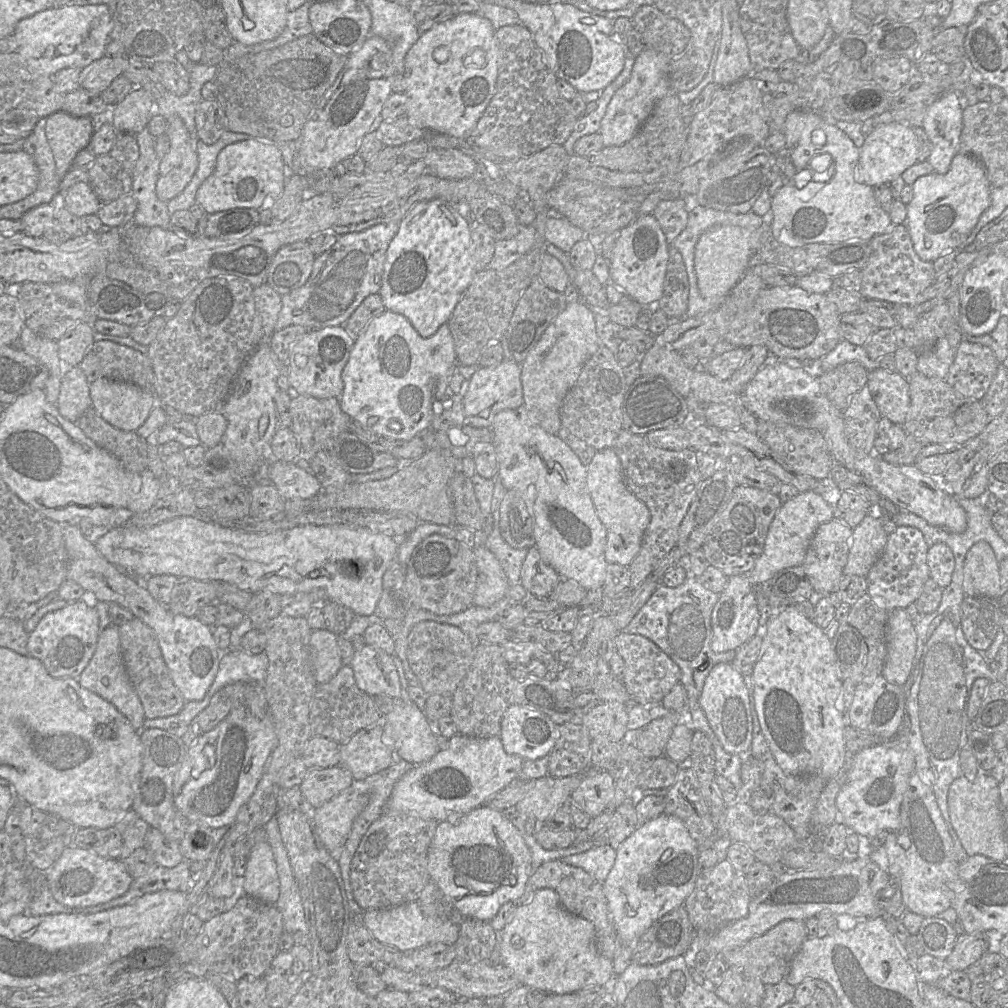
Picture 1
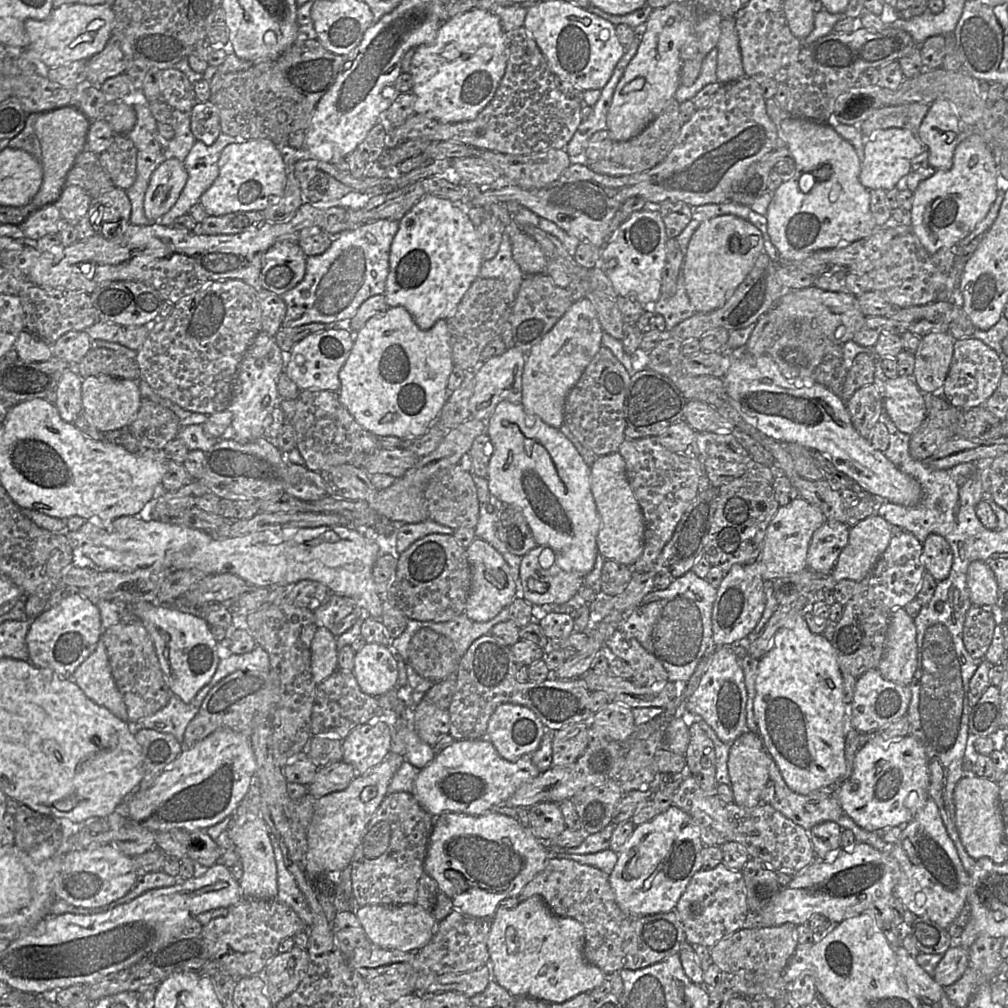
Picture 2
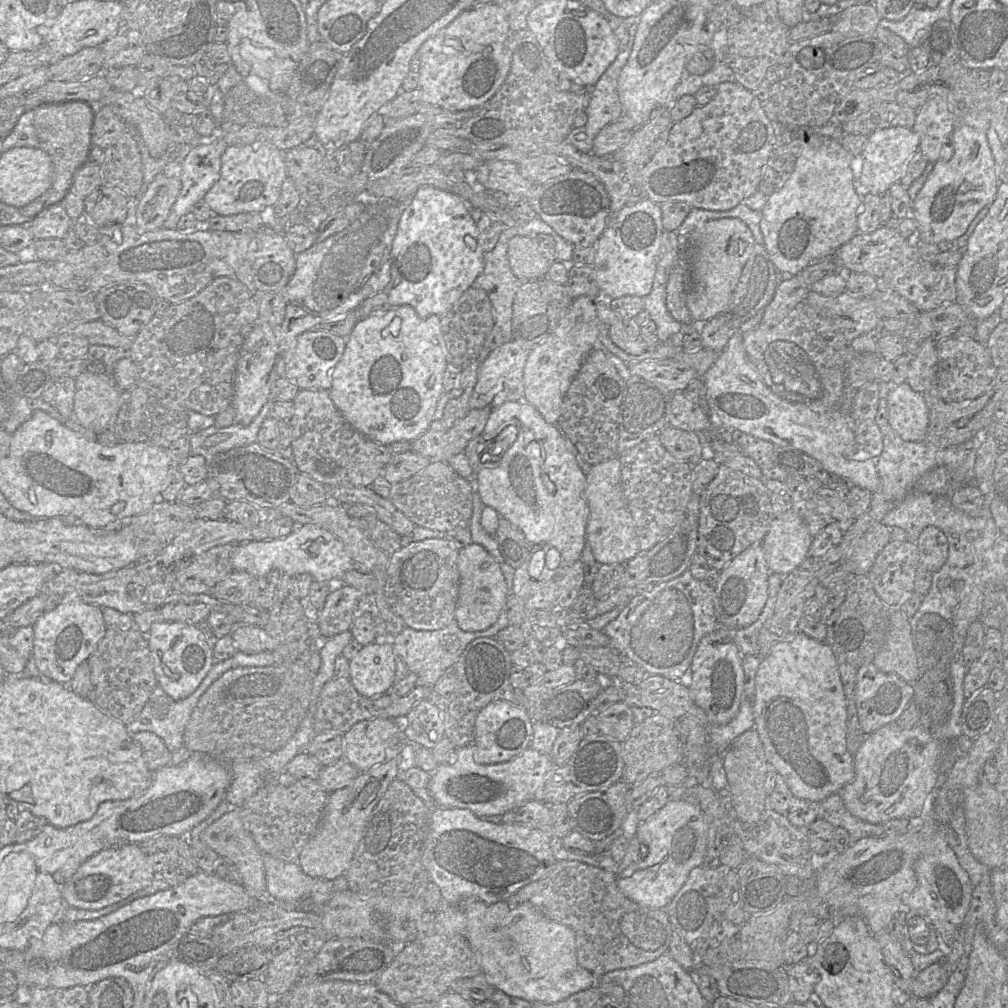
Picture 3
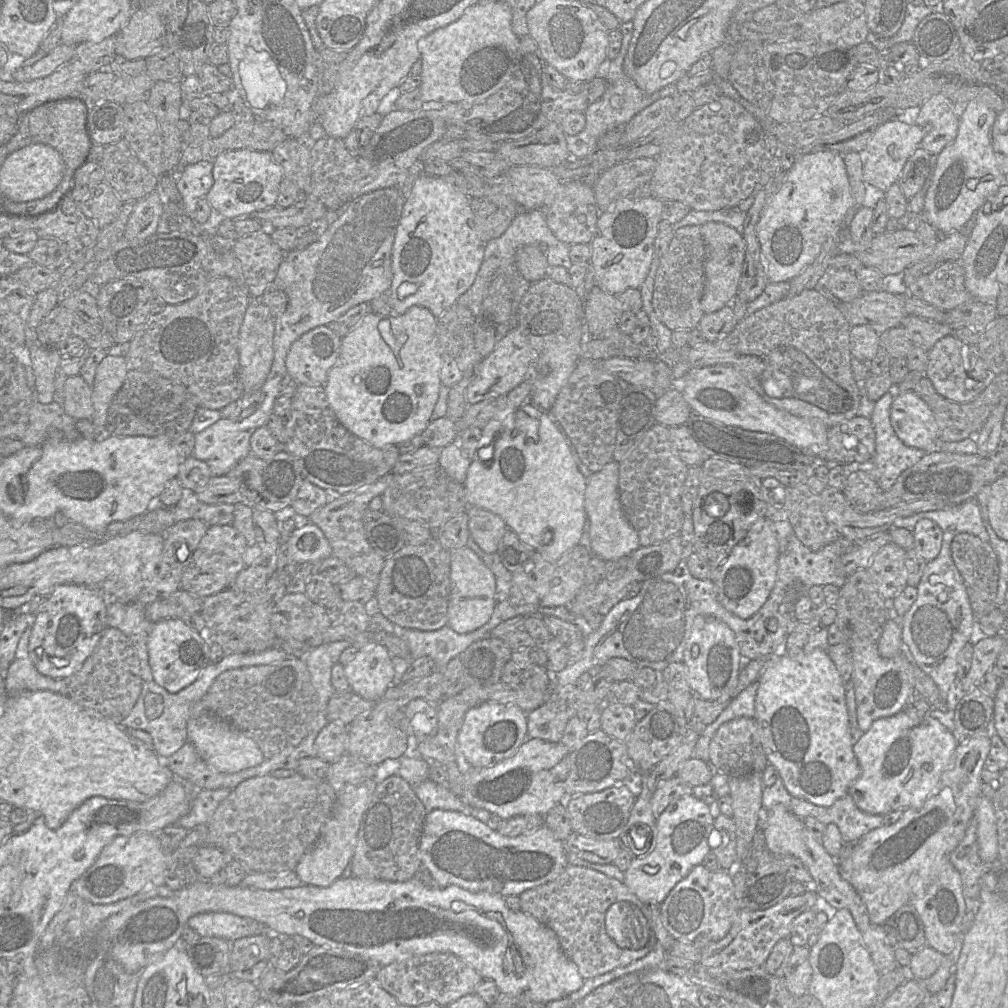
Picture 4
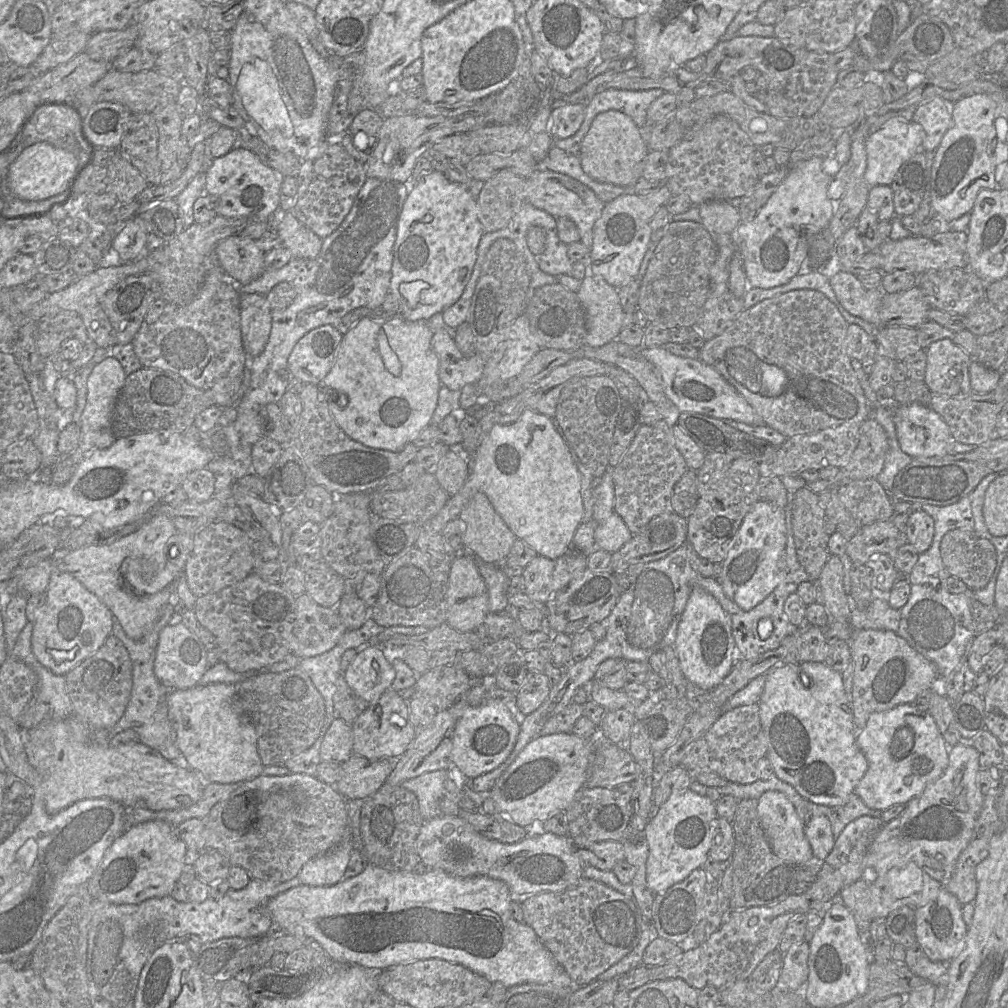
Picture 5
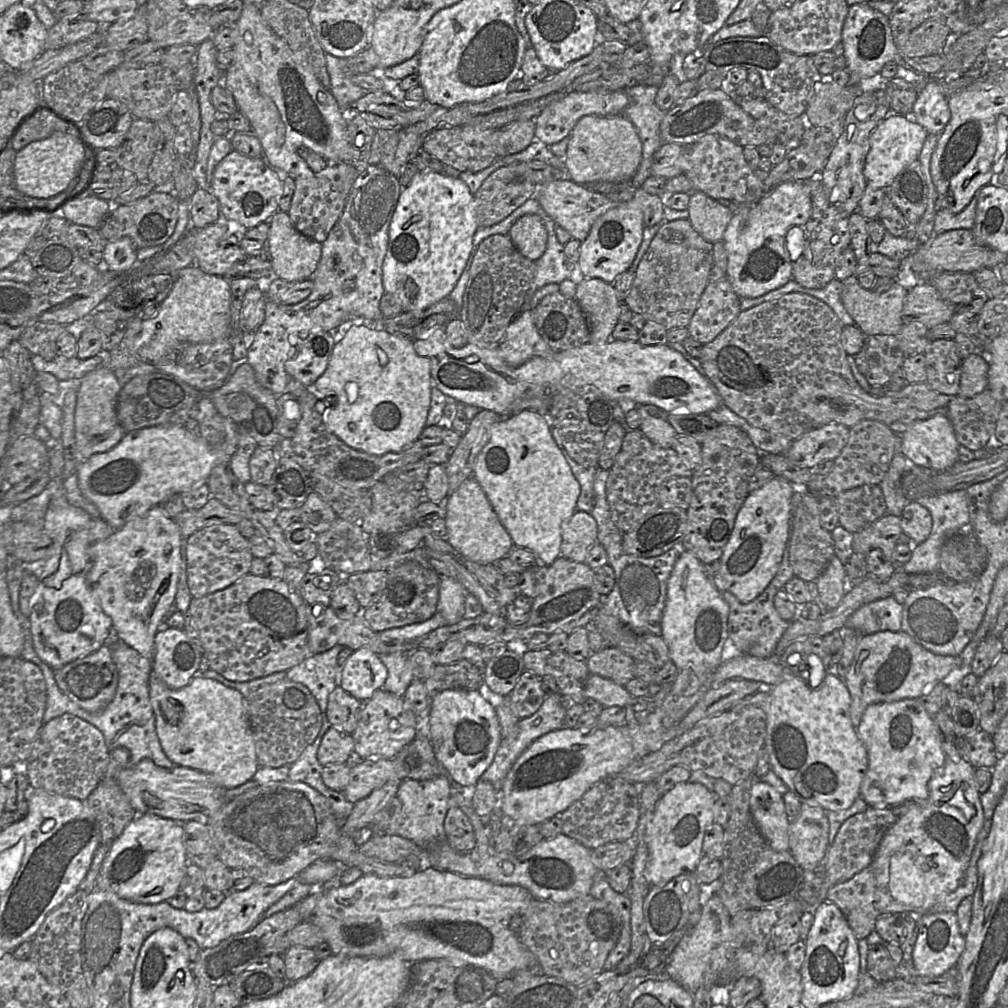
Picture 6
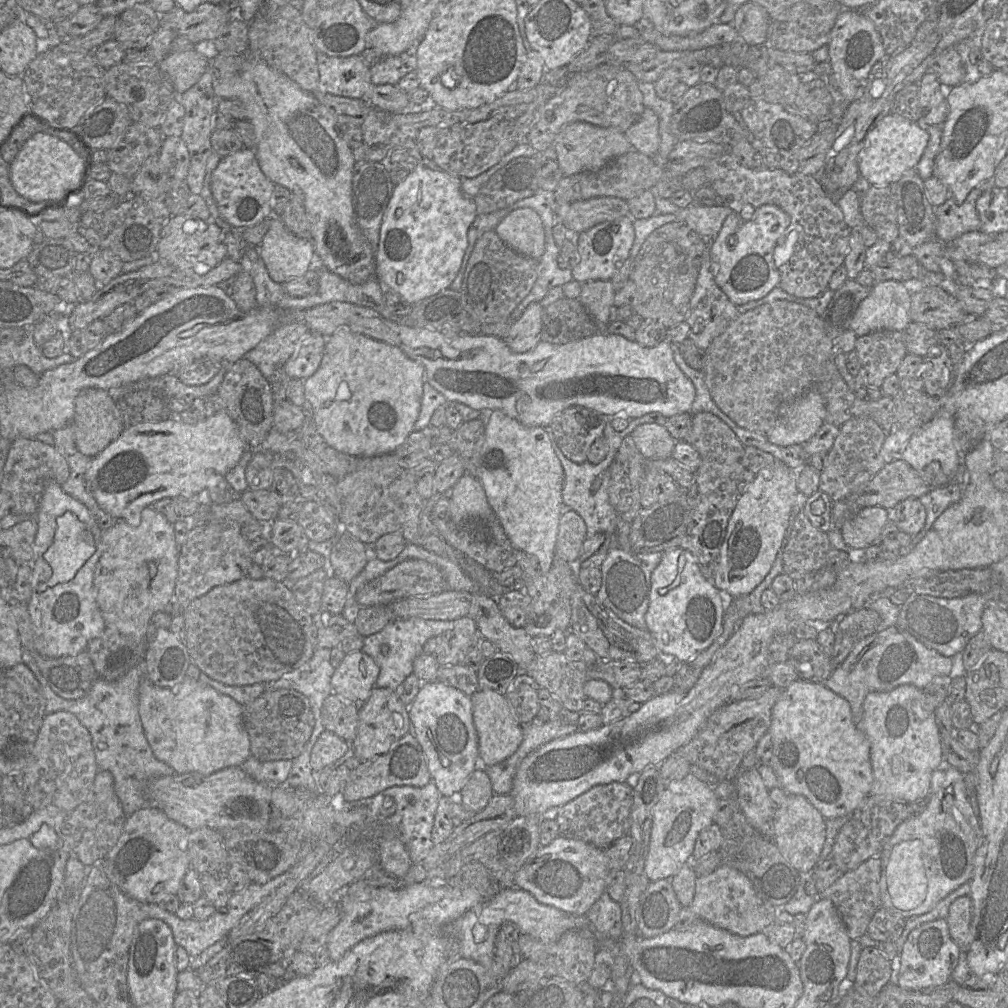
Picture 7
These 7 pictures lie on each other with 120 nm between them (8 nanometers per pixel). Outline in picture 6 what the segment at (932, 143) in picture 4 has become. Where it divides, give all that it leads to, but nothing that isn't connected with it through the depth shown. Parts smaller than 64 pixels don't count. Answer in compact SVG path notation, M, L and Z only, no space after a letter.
M929 80L919 90L910 117L928 134L939 135L950 120L947 98L939 83Z

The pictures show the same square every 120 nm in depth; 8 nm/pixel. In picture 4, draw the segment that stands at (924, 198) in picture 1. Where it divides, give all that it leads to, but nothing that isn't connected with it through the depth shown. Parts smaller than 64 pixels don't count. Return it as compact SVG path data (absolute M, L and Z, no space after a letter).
M981 101L961 106L956 138L938 154L926 194L923 219L945 234L960 232L975 212L1004 184L1003 167L990 140L994 112Z

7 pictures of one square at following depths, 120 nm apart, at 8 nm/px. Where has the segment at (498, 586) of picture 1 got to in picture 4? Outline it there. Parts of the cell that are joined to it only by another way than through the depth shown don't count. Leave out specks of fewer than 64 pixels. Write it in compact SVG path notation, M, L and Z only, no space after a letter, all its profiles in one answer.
M468 546L451 552L448 625L457 633L466 634L484 626L496 606L496 580L492 571Z

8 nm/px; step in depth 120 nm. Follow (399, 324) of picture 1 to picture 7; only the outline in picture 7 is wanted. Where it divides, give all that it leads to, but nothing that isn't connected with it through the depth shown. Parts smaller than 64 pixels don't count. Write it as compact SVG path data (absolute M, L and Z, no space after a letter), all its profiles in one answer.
M340 327L326 338L319 368L303 381L306 399L304 408L311 409L318 433L329 446L354 457L393 453L414 430L421 407L424 367L399 348L354 333L348 327Z

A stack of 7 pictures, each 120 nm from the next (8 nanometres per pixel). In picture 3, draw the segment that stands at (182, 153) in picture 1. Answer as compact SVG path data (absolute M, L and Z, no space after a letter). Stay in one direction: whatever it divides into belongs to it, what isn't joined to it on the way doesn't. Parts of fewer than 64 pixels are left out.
M158 173L139 197L135 227L153 231L163 227L181 189L178 177Z

